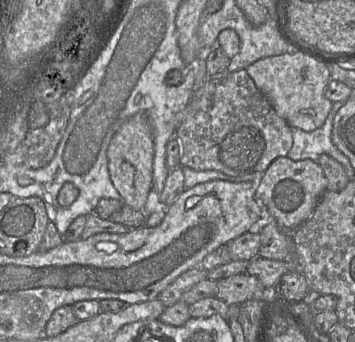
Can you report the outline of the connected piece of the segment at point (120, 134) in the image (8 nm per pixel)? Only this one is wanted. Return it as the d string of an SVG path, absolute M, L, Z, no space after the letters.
M136 114L118 128L107 148L109 176L123 204L144 211L153 185L153 158L154 143L151 126L145 114Z

